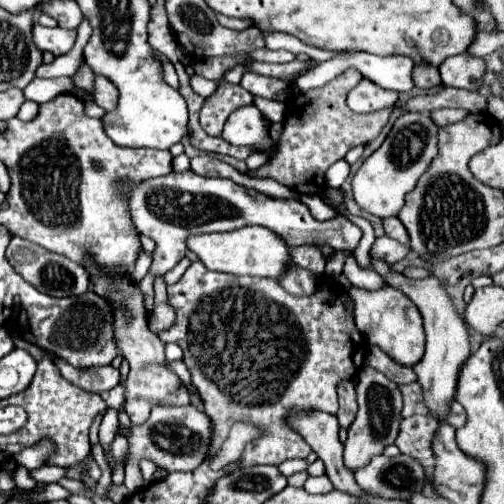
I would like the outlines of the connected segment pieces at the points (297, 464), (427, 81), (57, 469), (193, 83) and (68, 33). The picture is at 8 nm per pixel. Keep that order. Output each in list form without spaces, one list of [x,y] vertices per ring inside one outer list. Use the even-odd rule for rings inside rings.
[[[286,460],[286,462],[282,462],[278,468],[280,468],[280,472],[282,472],[284,476],[292,476],[292,474],[296,474],[296,472],[302,472],[302,470],[306,468],[306,462],[304,462],[304,460]]]
[[[424,62],[414,64],[412,80],[414,80],[414,86],[424,88],[424,90],[430,90],[430,88],[436,88],[436,86],[442,84],[440,74],[438,74],[438,68],[434,68],[430,64],[424,64]]]
[[[44,466],[44,468],[40,468],[40,470],[34,470],[34,472],[30,472],[32,474],[32,478],[34,480],[38,480],[38,482],[58,482],[56,480],[56,474],[58,476],[66,476],[66,466]]]
[[[194,74],[194,76],[190,76],[190,88],[192,88],[196,94],[200,94],[200,96],[206,98],[206,96],[210,96],[210,94],[216,90],[216,84],[214,84],[212,80],[206,80],[206,78]]]
[[[34,24],[34,40],[36,40],[36,46],[42,50],[42,52],[52,52],[54,56],[60,56],[60,54],[66,54],[74,42],[76,42],[76,30],[66,30],[66,28],[44,28],[40,24]]]

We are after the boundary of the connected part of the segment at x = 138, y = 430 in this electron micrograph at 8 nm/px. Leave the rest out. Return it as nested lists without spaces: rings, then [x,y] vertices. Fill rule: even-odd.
[[[158,406],[152,410],[150,418],[144,424],[140,426],[132,424],[130,428],[120,426],[118,434],[128,440],[124,484],[132,494],[135,494],[144,486],[144,482],[141,482],[140,460],[150,460],[166,472],[196,470],[208,458],[212,442],[212,418],[194,406],[184,406],[184,408]]]

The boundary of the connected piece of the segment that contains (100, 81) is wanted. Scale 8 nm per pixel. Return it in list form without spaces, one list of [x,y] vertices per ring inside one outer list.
[[[94,76],[94,90],[92,90],[92,98],[94,102],[104,108],[106,112],[110,112],[114,106],[116,106],[116,100],[118,100],[118,92],[116,92],[116,86],[104,78],[104,76]]]

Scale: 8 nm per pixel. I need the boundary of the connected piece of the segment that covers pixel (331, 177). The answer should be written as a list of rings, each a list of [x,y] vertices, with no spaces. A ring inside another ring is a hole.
[[[340,159],[327,170],[325,180],[329,187],[340,188],[350,173],[350,165],[345,159]]]

